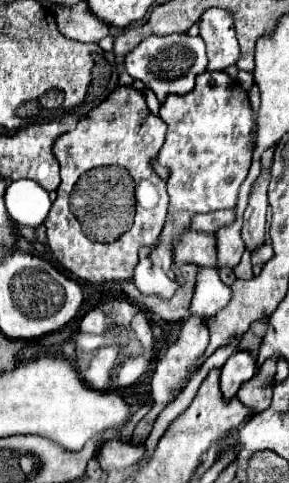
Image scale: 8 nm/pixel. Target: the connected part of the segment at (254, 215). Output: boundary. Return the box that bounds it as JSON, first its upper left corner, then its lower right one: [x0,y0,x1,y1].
[243,169,269,251]

